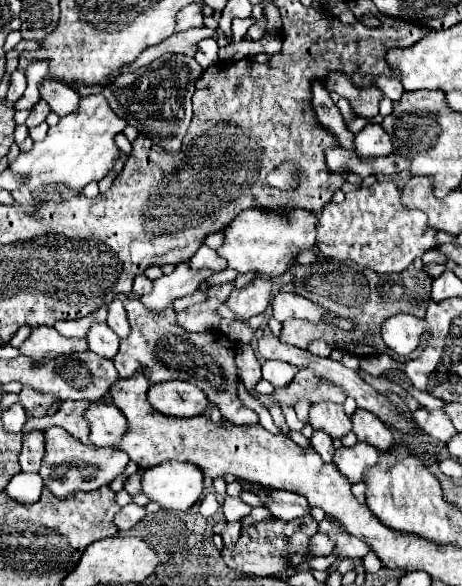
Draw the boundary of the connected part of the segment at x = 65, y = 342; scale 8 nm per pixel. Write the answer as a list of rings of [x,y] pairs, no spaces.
[[[36,327],[30,337],[20,345],[20,353],[32,359],[58,357],[88,349],[86,339],[66,339],[52,327]]]

